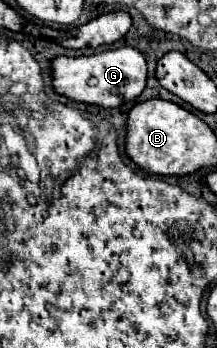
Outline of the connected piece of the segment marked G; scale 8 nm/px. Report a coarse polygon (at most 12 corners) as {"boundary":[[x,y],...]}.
{"boundary":[[123,46],[57,56],[53,88],[101,108],[135,100],[147,62]]}

